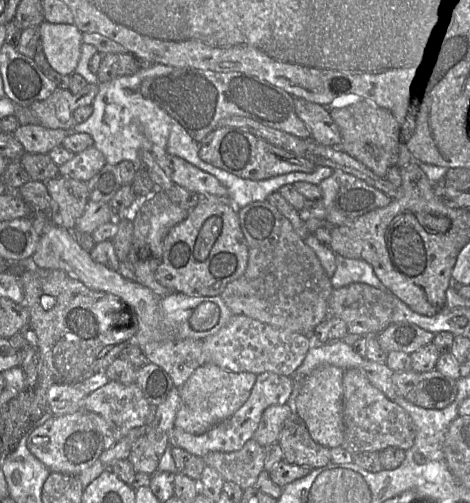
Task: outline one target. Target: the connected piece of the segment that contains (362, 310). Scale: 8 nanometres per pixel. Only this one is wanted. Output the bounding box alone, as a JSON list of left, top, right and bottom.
[328,283,393,337]

